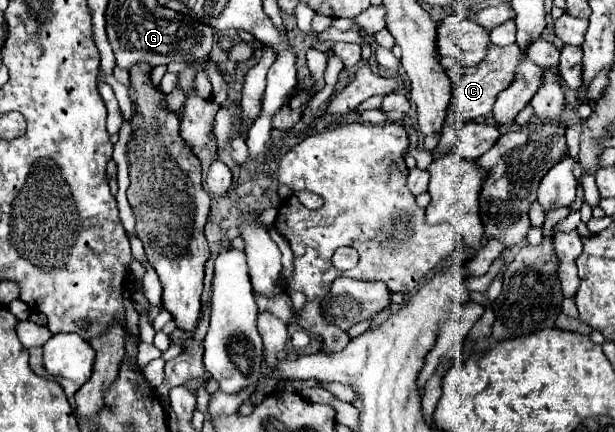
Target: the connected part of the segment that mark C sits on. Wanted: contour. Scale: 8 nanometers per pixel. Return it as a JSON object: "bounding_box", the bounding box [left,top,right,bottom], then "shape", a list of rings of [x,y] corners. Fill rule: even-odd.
{"bounding_box":[448,44,522,122],"shape":[[[488,44],[488,50],[486,50],[488,56],[480,64],[470,66],[470,68],[454,66],[452,70],[448,70],[448,76],[452,80],[452,97],[449,108],[453,109],[455,114],[466,122],[486,116],[492,110],[498,94],[514,82],[516,68],[522,60],[520,52],[522,50],[516,44],[510,44],[510,46]]]}

